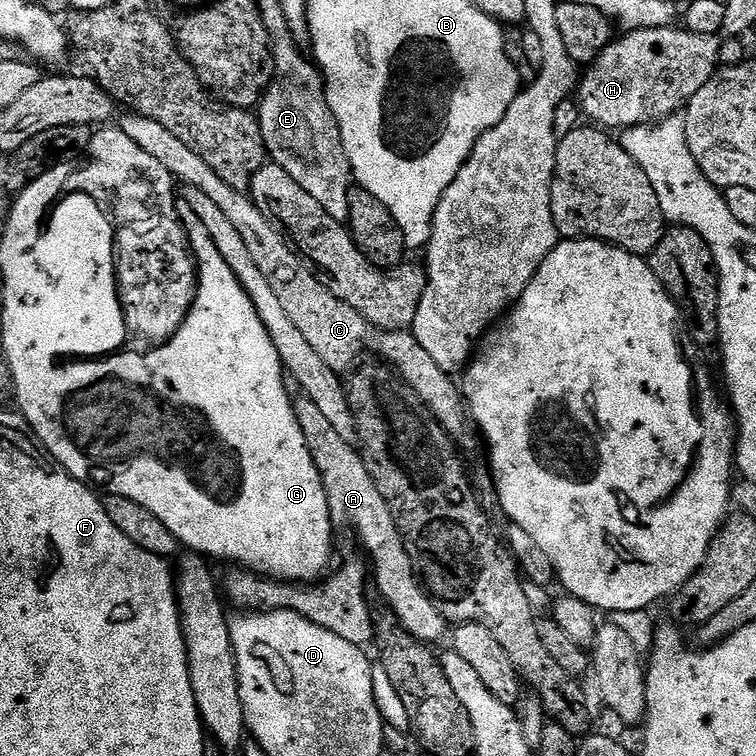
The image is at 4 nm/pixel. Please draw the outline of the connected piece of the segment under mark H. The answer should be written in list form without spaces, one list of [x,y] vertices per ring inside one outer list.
[[[680,26],[640,28],[627,31],[624,37],[613,39],[598,58],[587,65],[578,84],[578,103],[581,113],[601,129],[623,130],[640,124],[659,122],[679,113],[713,76],[719,67],[721,39],[715,35],[694,34]]]

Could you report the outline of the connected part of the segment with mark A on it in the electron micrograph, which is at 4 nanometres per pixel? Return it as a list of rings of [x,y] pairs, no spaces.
[[[300,398],[295,401],[295,406],[302,434],[306,434],[308,449],[324,483],[333,521],[337,525],[352,524],[361,546],[372,559],[372,568],[376,571],[376,588],[380,591],[381,598],[392,607],[389,608],[391,615],[396,617],[400,627],[415,640],[423,640],[429,646],[435,645],[435,640],[444,636],[444,615],[437,610],[431,595],[416,576],[412,560],[406,554],[406,546],[394,522],[394,514],[390,514],[386,498],[378,494],[378,486],[374,486],[374,478],[370,478],[366,470],[363,455],[334,431],[334,426],[330,426],[330,422],[320,413],[318,406],[314,406],[314,402]]]

